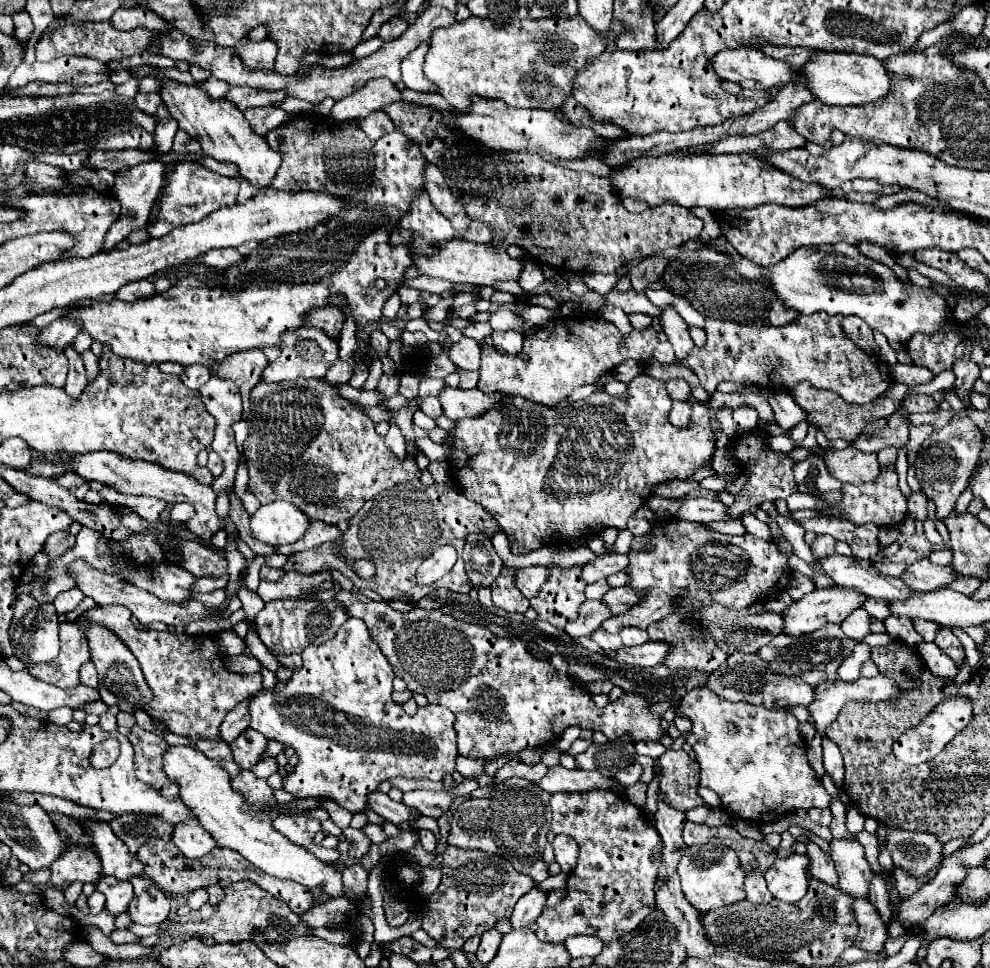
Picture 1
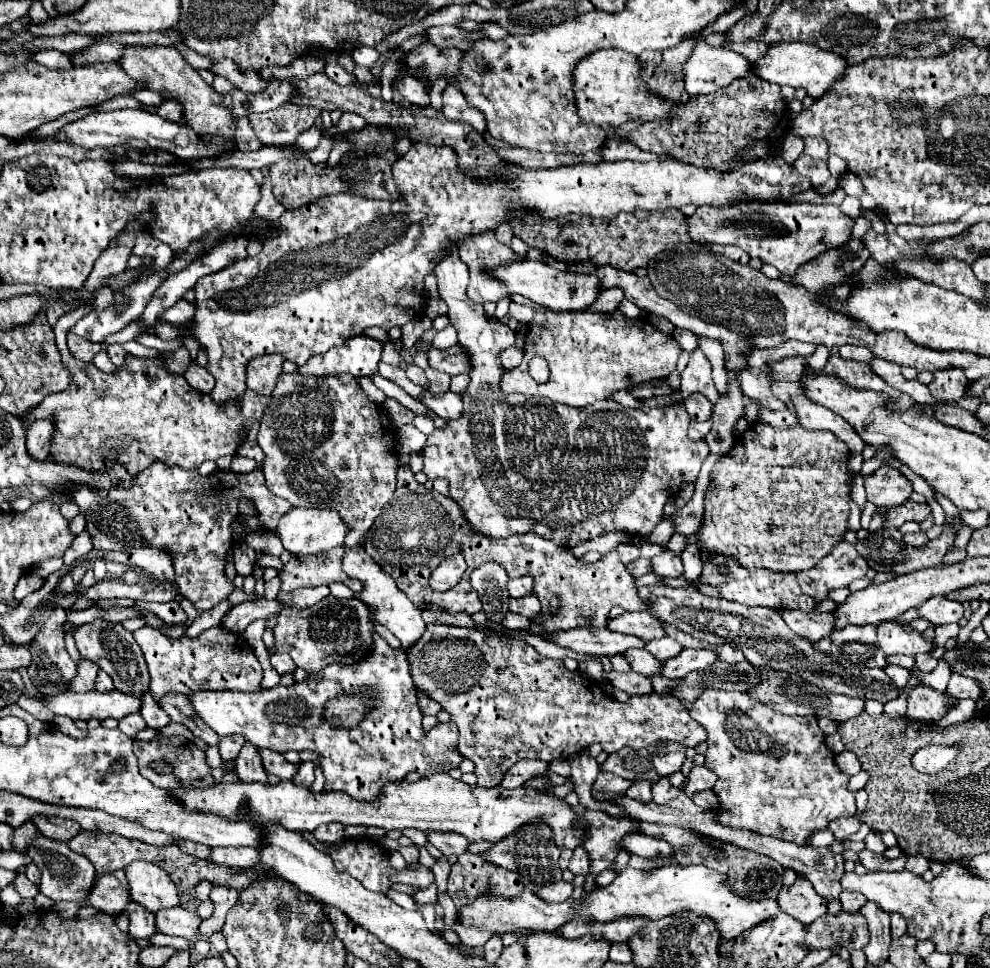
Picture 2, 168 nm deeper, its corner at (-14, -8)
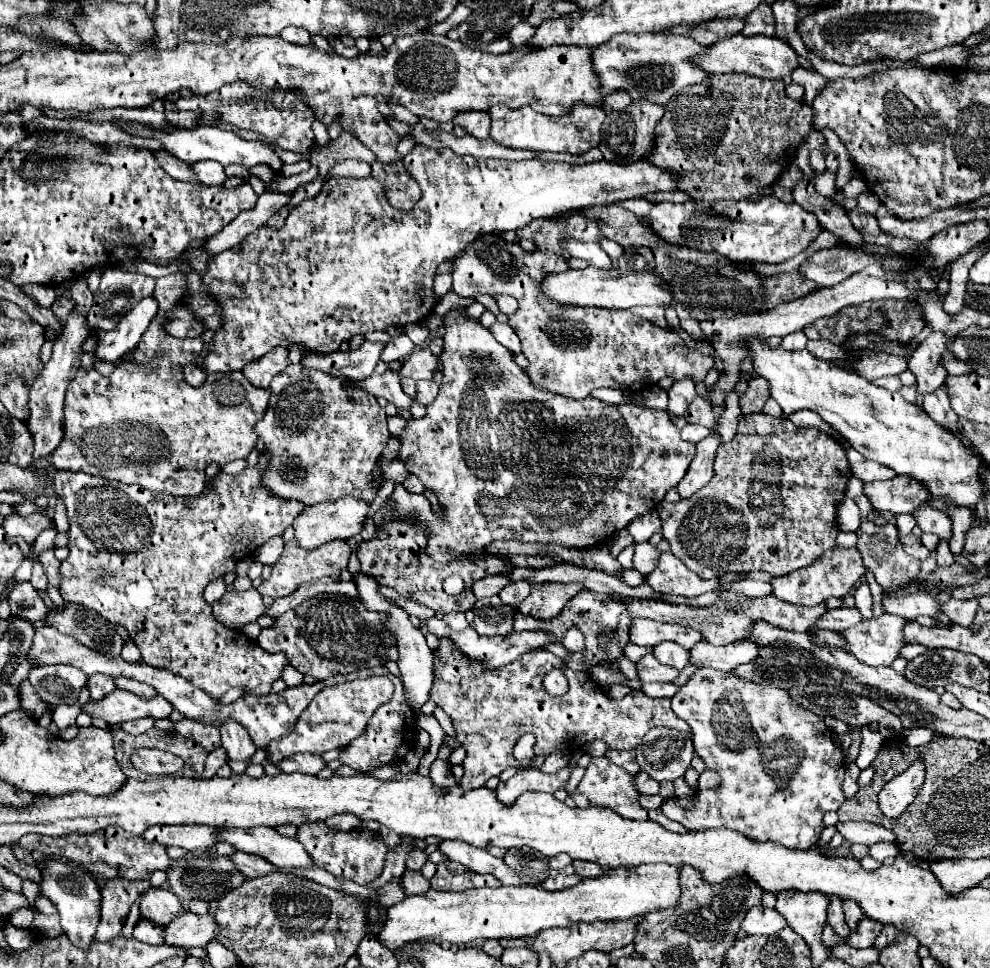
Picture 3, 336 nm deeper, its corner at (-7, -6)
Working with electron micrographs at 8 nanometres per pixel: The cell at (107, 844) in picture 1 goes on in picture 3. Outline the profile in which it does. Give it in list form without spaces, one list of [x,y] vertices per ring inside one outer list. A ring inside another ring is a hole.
[[[149,888],[141,894],[141,898],[143,898],[143,902],[141,902],[143,918],[157,926],[167,926],[177,916],[187,912],[181,906],[179,898],[165,888]]]

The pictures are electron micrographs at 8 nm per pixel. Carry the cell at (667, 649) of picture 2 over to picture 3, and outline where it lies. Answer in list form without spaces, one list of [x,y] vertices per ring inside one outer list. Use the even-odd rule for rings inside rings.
[[[657,644],[653,656],[659,658],[661,664],[675,666],[677,670],[683,670],[685,666],[689,666],[689,658],[691,658],[689,650],[679,648],[679,644]]]

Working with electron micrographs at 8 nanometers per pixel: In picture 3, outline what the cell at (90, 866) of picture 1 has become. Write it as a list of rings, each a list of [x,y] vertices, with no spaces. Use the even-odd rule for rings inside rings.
[[[107,880],[101,888],[101,920],[95,934],[97,942],[109,942],[121,934],[131,904],[149,888],[149,880]]]

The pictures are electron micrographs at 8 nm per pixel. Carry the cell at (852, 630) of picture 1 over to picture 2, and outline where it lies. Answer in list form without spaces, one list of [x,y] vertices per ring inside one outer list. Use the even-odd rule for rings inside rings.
[[[882,622],[882,626],[876,626],[878,646],[886,654],[918,654],[924,650],[932,650],[932,646],[918,634],[908,634],[902,626],[896,622]]]

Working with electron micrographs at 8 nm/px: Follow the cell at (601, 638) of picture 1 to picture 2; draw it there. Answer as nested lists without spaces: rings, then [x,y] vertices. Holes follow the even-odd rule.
[[[630,648],[622,654],[628,664],[632,666],[634,672],[638,674],[644,674],[644,676],[650,676],[650,674],[658,674],[660,672],[660,662],[648,652],[648,650],[638,650],[638,648]]]

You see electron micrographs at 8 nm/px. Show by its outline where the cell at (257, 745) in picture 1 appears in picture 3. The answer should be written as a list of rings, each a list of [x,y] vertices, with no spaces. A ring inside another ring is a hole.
[[[297,754],[297,758],[287,758],[279,762],[279,768],[283,772],[303,772],[303,774],[319,774],[325,768],[325,760],[321,754]]]

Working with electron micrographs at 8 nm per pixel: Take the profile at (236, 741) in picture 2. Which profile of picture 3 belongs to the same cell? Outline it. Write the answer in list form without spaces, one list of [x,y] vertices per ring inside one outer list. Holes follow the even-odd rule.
[[[223,748],[209,752],[207,762],[205,762],[205,770],[203,770],[201,778],[213,778],[213,776],[215,776],[215,772],[217,772],[223,764],[227,764],[227,752],[225,752]]]

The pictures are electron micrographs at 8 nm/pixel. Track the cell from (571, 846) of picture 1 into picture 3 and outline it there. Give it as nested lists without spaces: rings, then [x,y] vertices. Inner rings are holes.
[[[575,860],[575,862],[573,862],[573,868],[575,868],[575,874],[577,874],[577,876],[581,876],[581,878],[595,878],[595,876],[603,876],[603,868],[599,868],[597,864],[585,862],[585,860]]]

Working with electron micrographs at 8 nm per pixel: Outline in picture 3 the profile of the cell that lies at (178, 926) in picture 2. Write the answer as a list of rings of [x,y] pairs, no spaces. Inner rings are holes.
[[[187,912],[187,916],[179,916],[171,928],[165,928],[165,944],[179,946],[179,948],[205,948],[211,940],[215,940],[219,934],[219,926],[213,916],[197,916]]]

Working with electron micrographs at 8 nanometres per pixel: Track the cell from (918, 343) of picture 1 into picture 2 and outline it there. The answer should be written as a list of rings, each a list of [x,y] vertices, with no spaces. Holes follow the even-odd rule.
[[[946,368],[946,370],[934,370],[934,380],[928,384],[934,400],[938,402],[956,402],[964,396],[964,388],[968,384],[968,378],[962,368]]]

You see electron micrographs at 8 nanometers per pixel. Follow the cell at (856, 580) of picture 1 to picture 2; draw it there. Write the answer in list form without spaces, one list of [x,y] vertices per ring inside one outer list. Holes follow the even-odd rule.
[[[932,596],[922,606],[918,606],[920,616],[928,618],[932,624],[950,624],[958,622],[964,614],[964,608],[958,600],[948,600],[946,596]]]

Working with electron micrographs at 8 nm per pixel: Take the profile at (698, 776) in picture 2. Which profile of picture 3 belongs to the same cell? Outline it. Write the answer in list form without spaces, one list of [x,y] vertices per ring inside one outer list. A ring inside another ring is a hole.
[[[705,770],[699,778],[699,790],[705,790],[705,788],[717,788],[721,784],[721,778],[719,774],[711,772],[711,770]]]

